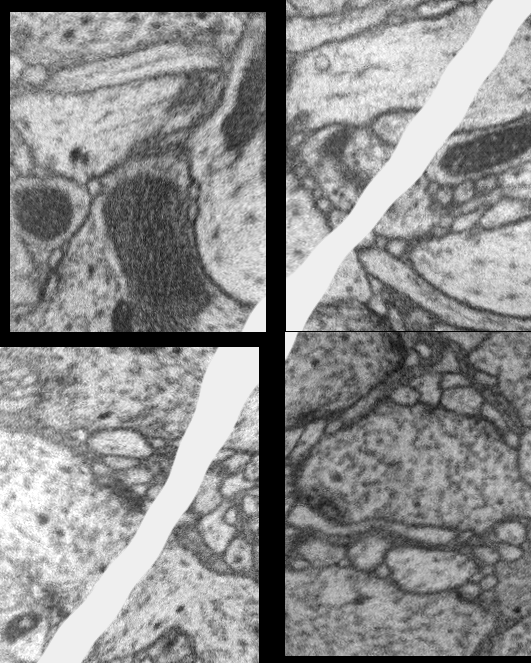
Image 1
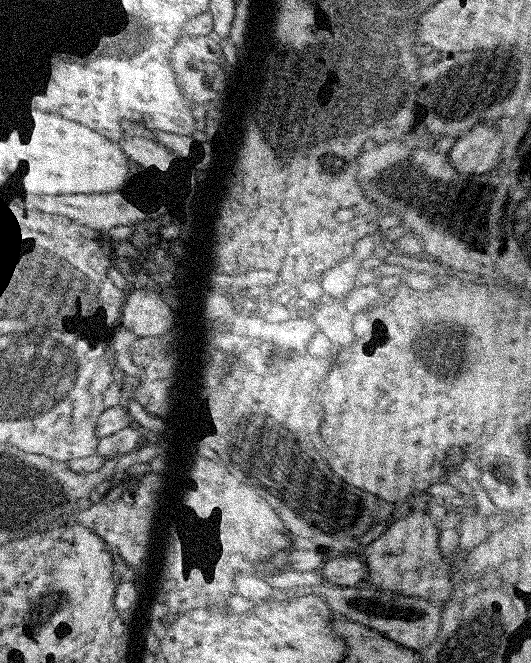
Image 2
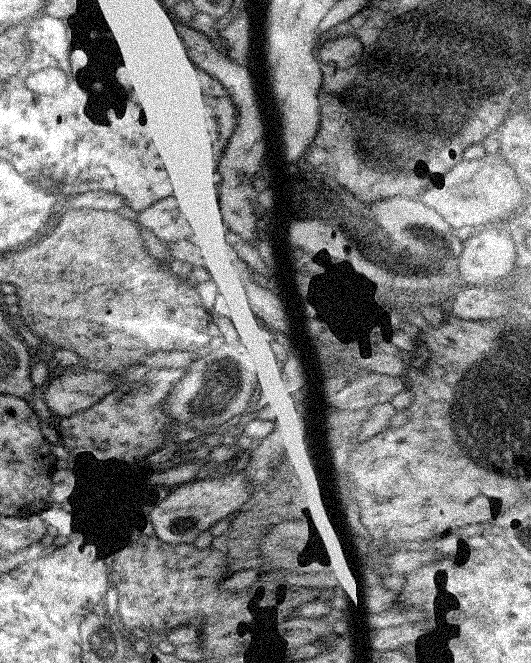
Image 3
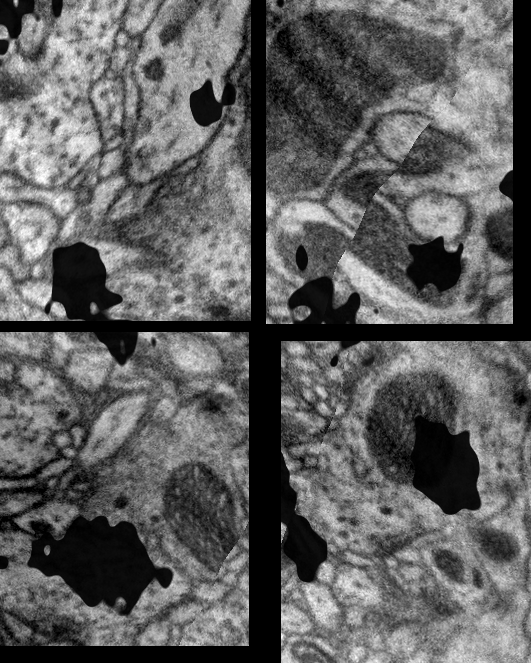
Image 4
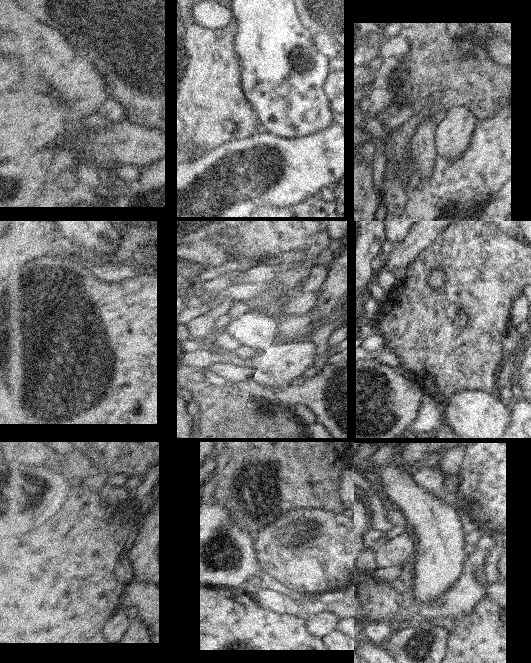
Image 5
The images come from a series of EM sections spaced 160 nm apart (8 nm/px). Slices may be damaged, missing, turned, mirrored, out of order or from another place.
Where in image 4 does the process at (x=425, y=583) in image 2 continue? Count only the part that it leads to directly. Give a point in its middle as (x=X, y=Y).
(x=325, y=610)

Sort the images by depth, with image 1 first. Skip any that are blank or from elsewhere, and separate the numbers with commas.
1, 2, 4, 3, 5

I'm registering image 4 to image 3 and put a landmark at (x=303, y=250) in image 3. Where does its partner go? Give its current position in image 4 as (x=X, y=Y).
(x=206, y=235)

